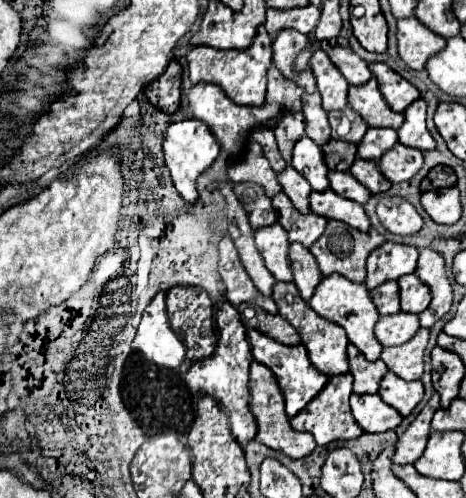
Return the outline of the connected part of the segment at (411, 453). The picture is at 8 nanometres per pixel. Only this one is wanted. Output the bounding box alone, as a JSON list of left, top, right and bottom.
[392,408,434,464]

